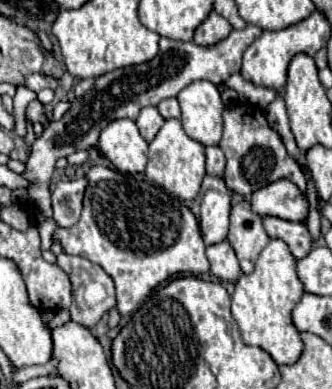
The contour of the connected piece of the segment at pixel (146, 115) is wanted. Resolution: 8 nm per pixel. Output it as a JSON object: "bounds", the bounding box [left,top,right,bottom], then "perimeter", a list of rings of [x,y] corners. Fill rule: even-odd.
{"bounds":[137,105,165,141],"perimeter":[[[151,105],[149,107],[143,107],[141,113],[139,113],[139,117],[137,117],[137,127],[139,127],[141,135],[147,141],[151,141],[157,135],[157,131],[161,129],[163,123],[165,123],[165,119],[157,111],[157,107],[151,107]]]}

